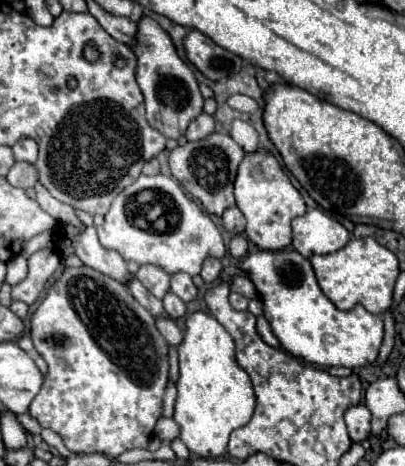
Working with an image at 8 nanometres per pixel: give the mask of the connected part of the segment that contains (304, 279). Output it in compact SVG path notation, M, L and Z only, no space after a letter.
M257 250L239 260L237 268L253 280L263 304L263 316L271 324L283 350L291 356L317 366L345 368L361 368L377 360L383 342L383 320L367 312L361 304L351 310L339 310L321 292L309 258L297 250Z

